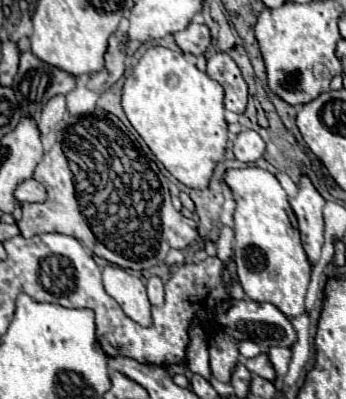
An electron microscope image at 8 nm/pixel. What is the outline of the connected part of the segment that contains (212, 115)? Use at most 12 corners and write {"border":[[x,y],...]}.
{"border":[[150,47],[122,107],[156,159],[206,189],[224,157],[224,89]]}

